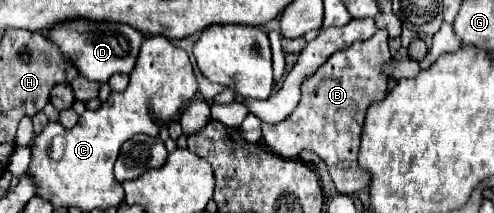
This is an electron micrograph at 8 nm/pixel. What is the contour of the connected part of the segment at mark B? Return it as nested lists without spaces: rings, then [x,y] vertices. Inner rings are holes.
[[[376,30],[376,34],[364,42],[354,42],[350,48],[340,50],[336,54],[332,54],[312,76],[304,78],[302,86],[300,86],[300,102],[294,108],[294,112],[284,118],[278,124],[268,124],[262,122],[262,138],[268,144],[268,148],[280,156],[286,158],[296,158],[300,150],[312,150],[316,152],[328,166],[328,172],[336,184],[336,190],[340,194],[356,194],[360,190],[364,190],[368,186],[368,176],[364,174],[364,170],[358,168],[358,146],[360,146],[360,134],[362,134],[362,124],[364,124],[364,114],[366,114],[366,106],[372,102],[378,102],[386,96],[388,92],[388,82],[390,78],[384,74],[384,66],[388,66],[392,62],[390,50],[388,50],[388,34],[386,30]]]

